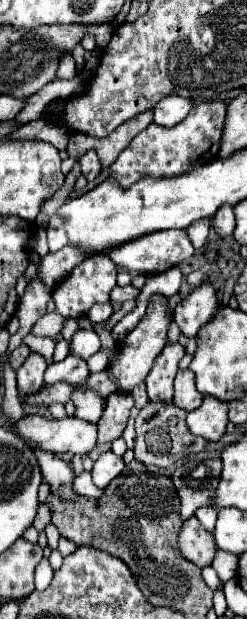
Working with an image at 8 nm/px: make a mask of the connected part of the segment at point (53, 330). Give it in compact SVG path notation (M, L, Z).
M47 312L47 314L33 326L31 334L55 338L55 336L59 336L59 332L63 330L63 322L65 322L65 318L61 318L61 314L57 314L57 312Z

